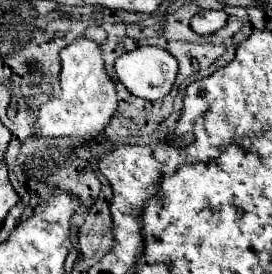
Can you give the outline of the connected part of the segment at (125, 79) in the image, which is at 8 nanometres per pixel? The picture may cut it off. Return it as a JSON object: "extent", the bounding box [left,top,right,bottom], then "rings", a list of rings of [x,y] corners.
{"extent":[114,46,178,100],"rings":[[[138,46],[122,54],[114,70],[130,94],[144,100],[160,100],[170,92],[176,80],[178,62],[164,48]]]}

